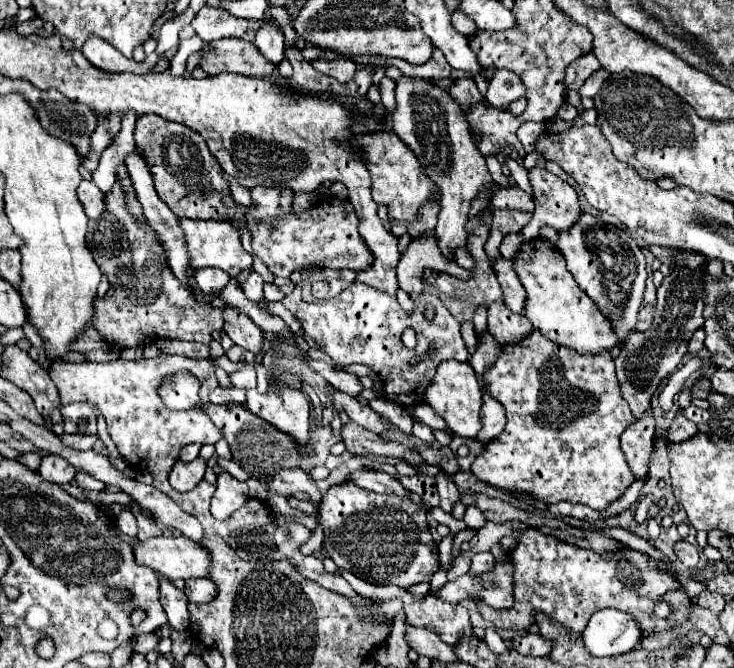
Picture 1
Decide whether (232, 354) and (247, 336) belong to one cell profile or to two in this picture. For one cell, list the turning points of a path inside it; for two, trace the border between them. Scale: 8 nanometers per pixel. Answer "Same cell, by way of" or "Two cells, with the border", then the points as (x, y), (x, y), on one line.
Two cells, with the border (235, 344), (239, 345), (241, 348), (247, 349), (248, 351), (254, 353), (258, 361)

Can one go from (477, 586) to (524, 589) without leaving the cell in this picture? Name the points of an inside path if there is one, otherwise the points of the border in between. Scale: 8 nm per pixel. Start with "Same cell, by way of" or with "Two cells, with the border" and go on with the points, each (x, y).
Two cells, with the border (477, 602), (483, 601), (489, 608), (495, 609), (497, 612), (507, 611), (514, 606), (515, 566), (512, 565), (509, 554)

